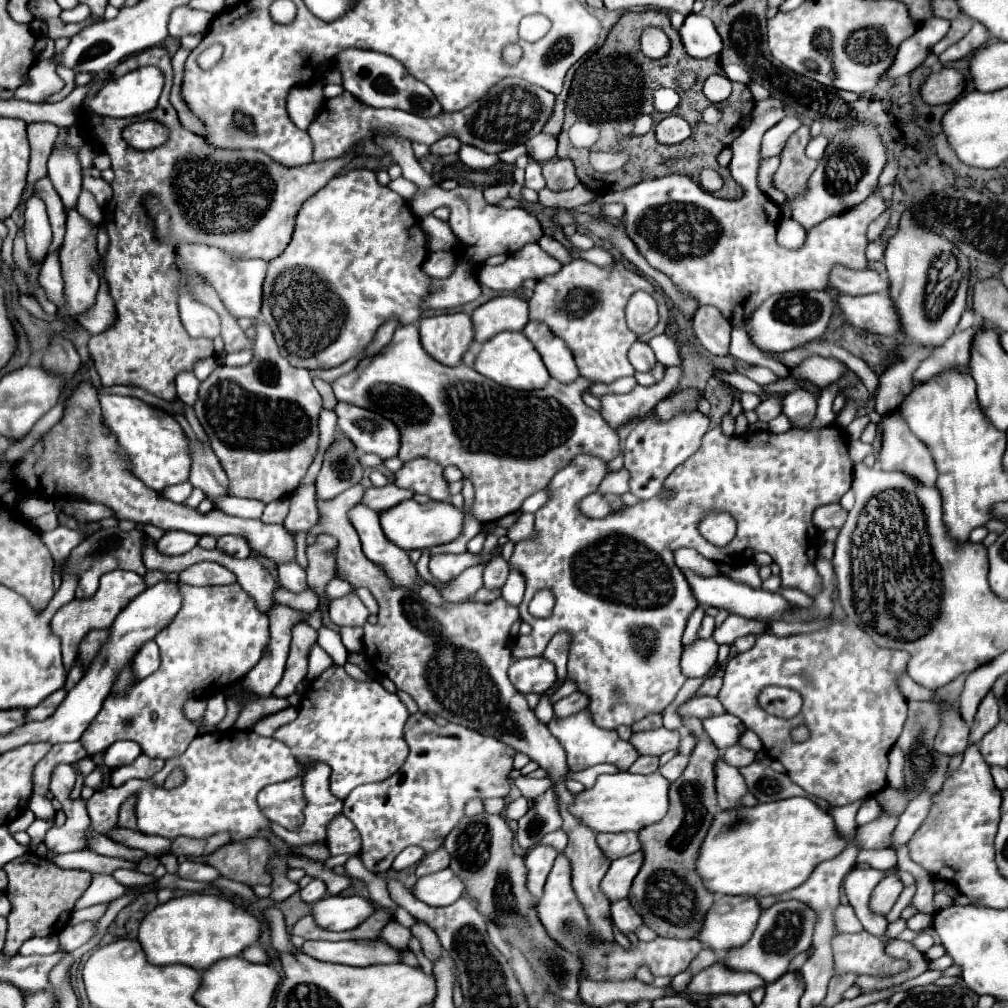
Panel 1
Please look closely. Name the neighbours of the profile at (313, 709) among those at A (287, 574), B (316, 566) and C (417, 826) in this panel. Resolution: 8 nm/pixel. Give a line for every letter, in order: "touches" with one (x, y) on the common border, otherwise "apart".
A: apart
B: apart
C: touches (396, 771)

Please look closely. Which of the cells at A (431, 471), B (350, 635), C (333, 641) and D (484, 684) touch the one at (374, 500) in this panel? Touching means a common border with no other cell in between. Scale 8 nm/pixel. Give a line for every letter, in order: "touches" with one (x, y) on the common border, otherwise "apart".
A: touches (403, 487)
B: apart
C: apart
D: touches (363, 493)

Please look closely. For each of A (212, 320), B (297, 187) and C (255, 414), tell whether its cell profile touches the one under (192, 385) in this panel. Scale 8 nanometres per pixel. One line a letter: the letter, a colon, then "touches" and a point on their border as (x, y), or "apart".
A: apart
B: touches (175, 380)
C: touches (196, 393)

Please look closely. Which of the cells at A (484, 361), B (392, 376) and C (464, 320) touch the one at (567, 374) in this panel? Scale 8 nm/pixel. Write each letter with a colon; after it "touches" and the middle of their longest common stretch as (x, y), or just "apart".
A: touches (537, 353)
B: touches (564, 383)
C: apart

